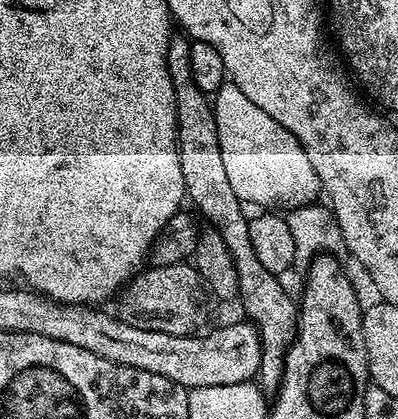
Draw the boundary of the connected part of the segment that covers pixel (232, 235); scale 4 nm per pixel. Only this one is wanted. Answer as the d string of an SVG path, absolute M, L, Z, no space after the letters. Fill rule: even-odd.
M176 34L169 39L166 66L170 70L170 82L174 86L176 103L176 145L178 162L182 166L182 182L187 203L201 217L205 216L209 225L219 229L222 241L226 242L237 270L238 300L244 303L244 312L255 324L260 335L260 371L258 387L265 397L275 397L284 377L284 363L288 348L296 341L296 317L298 304L286 289L280 285L281 277L266 270L254 254L248 229L249 217L244 216L245 205L234 194L226 165L222 162L222 146L218 142L218 122L216 110L209 93L198 90L190 74L190 46L192 40L187 35ZM180 35L180 36L179 36ZM196 208L197 209L196 209ZM200 212L201 213L200 213Z

